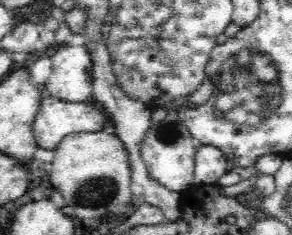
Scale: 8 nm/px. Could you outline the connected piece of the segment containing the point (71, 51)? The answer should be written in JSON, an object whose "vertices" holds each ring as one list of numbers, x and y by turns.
{"vertices":[[61,46,51,57,51,64,53,72,47,84,47,96,70,104,84,104,93,97,93,65,85,46]]}

